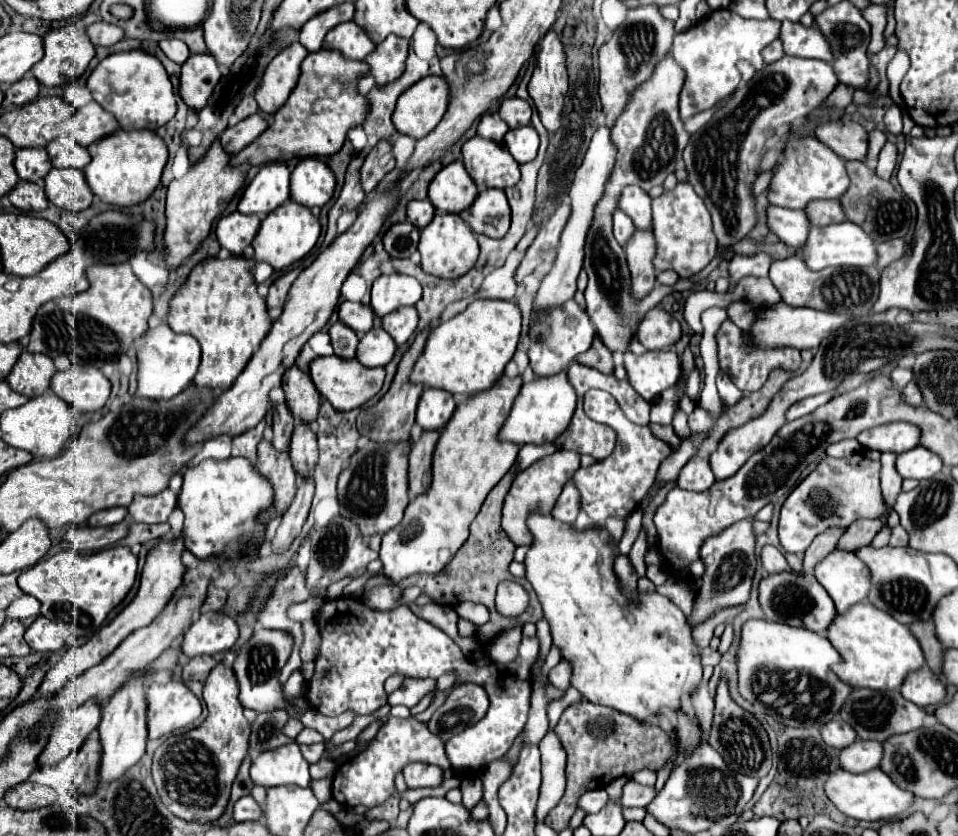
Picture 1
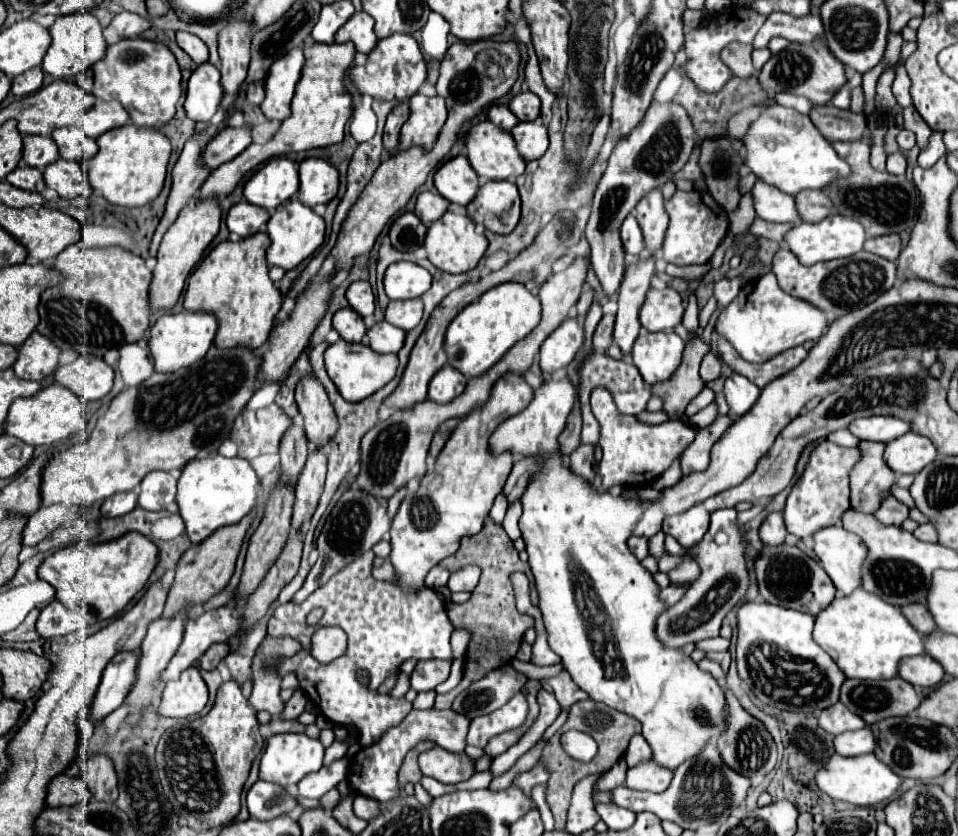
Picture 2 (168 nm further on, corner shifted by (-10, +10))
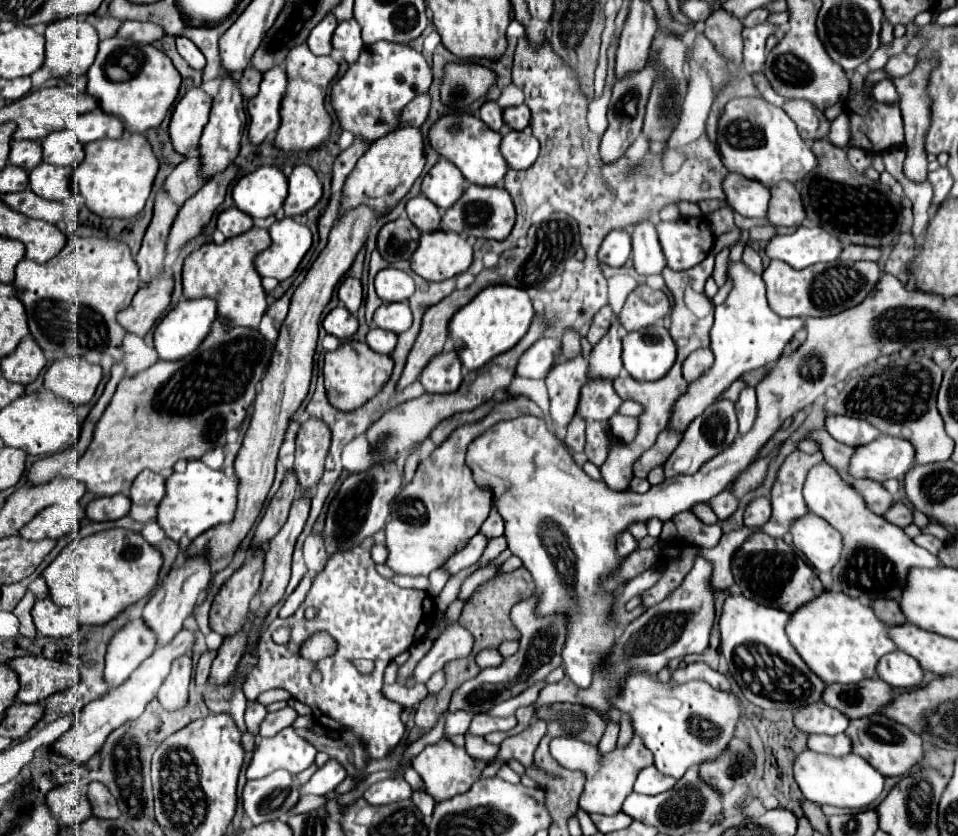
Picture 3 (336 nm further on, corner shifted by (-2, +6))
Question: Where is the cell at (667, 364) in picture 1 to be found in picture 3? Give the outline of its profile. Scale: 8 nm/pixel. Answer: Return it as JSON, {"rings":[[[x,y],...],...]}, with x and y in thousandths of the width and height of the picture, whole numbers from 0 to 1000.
{"rings":[[[690,388],[657,397],[650,404],[650,438],[663,455],[688,455],[705,433],[705,409]]]}

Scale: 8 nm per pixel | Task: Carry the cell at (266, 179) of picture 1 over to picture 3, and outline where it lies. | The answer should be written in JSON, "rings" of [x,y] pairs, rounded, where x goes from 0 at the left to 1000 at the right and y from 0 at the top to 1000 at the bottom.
{"rings":[[[270,199],[243,225],[245,246],[262,261],[285,258],[300,237],[300,213],[287,199]]]}

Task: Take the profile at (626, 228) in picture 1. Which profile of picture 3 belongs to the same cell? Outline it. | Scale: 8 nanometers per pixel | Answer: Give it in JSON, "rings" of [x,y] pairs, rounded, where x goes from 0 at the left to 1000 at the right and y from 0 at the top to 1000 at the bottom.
{"rings":[[[652,275],[636,278],[623,301],[625,316],[634,318],[650,318],[659,304],[659,280]]]}

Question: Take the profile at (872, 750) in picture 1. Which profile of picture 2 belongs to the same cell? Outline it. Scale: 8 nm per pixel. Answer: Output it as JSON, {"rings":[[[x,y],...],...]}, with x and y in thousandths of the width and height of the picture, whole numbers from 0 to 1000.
{"rings":[[[909,868],[872,880],[872,897],[878,904],[890,907],[890,904],[899,904],[899,902],[909,902],[913,895],[915,895],[915,885],[913,885]]]}

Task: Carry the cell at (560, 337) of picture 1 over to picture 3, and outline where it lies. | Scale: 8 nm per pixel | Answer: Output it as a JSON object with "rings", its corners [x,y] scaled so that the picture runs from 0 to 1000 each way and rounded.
{"rings":[[[563,404],[542,428],[538,447],[548,452],[569,452],[586,426],[586,409],[579,404]]]}

